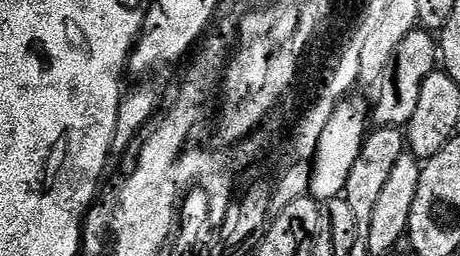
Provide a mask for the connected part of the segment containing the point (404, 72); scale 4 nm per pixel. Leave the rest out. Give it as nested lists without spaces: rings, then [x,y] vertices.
[[[424,30],[407,34],[407,38],[403,38],[403,42],[395,46],[395,54],[391,54],[391,59],[387,61],[387,66],[376,85],[377,97],[374,98],[373,104],[371,100],[371,120],[376,127],[401,128],[408,125],[411,114],[415,114],[423,78],[427,78],[427,74],[435,70],[438,56],[439,48],[434,37]]]

